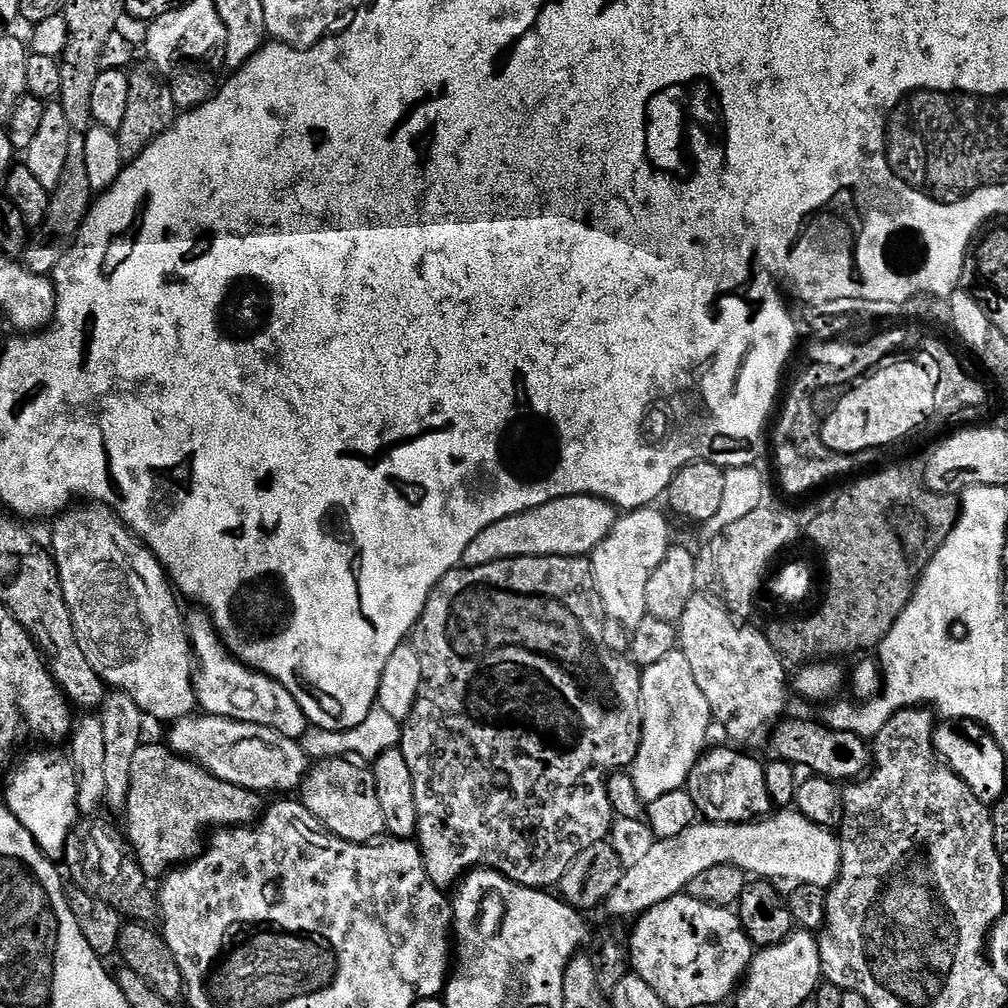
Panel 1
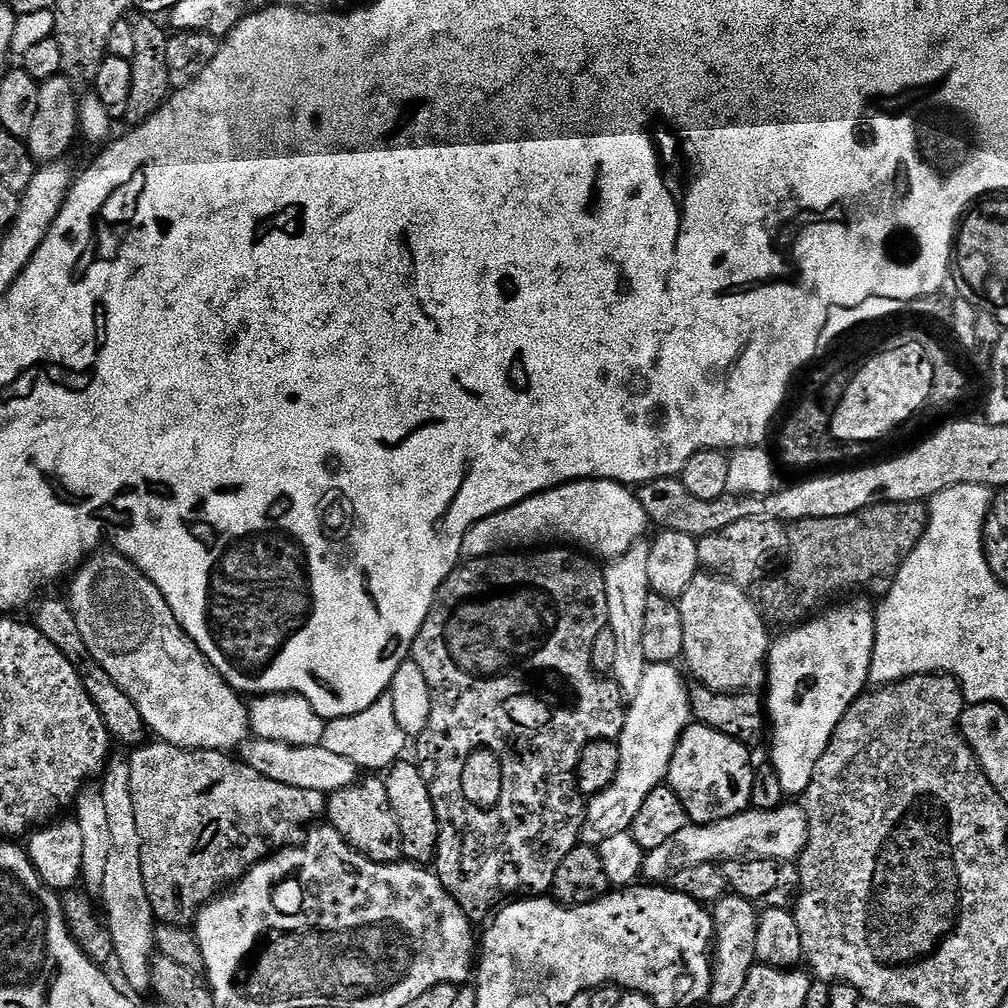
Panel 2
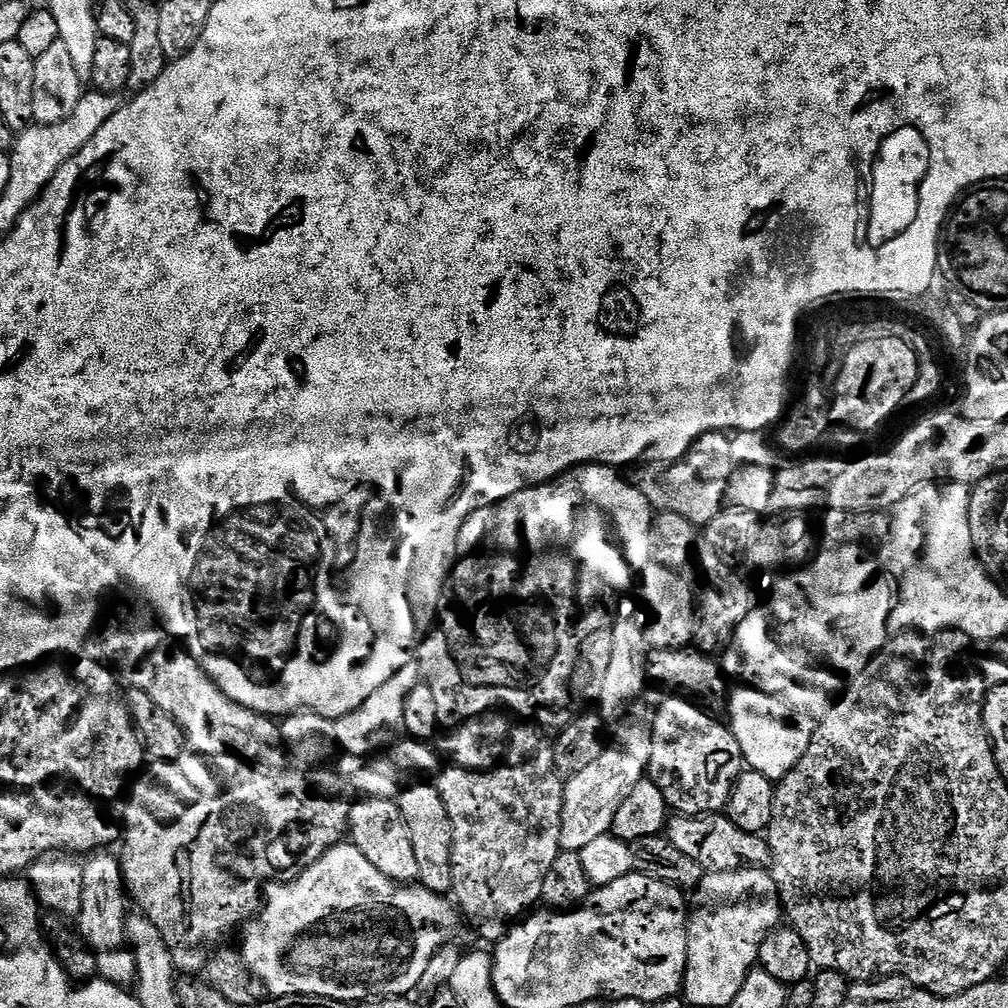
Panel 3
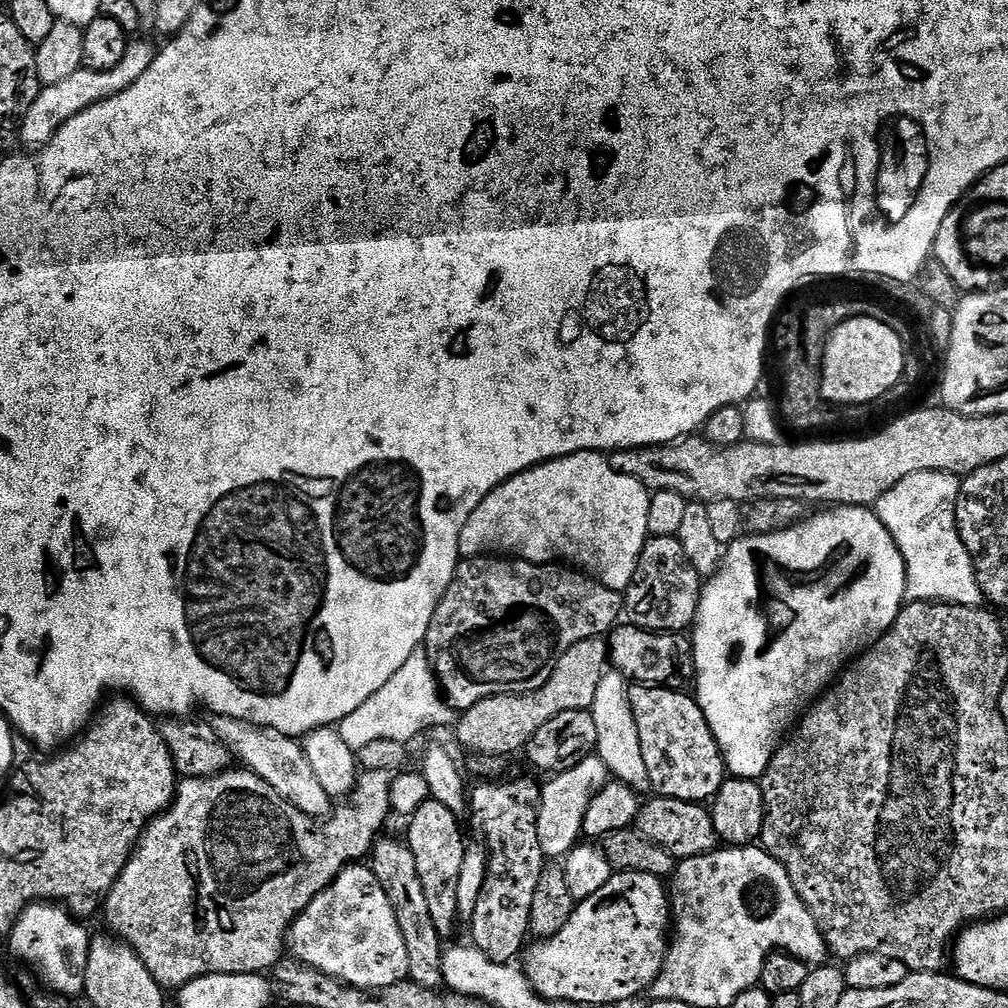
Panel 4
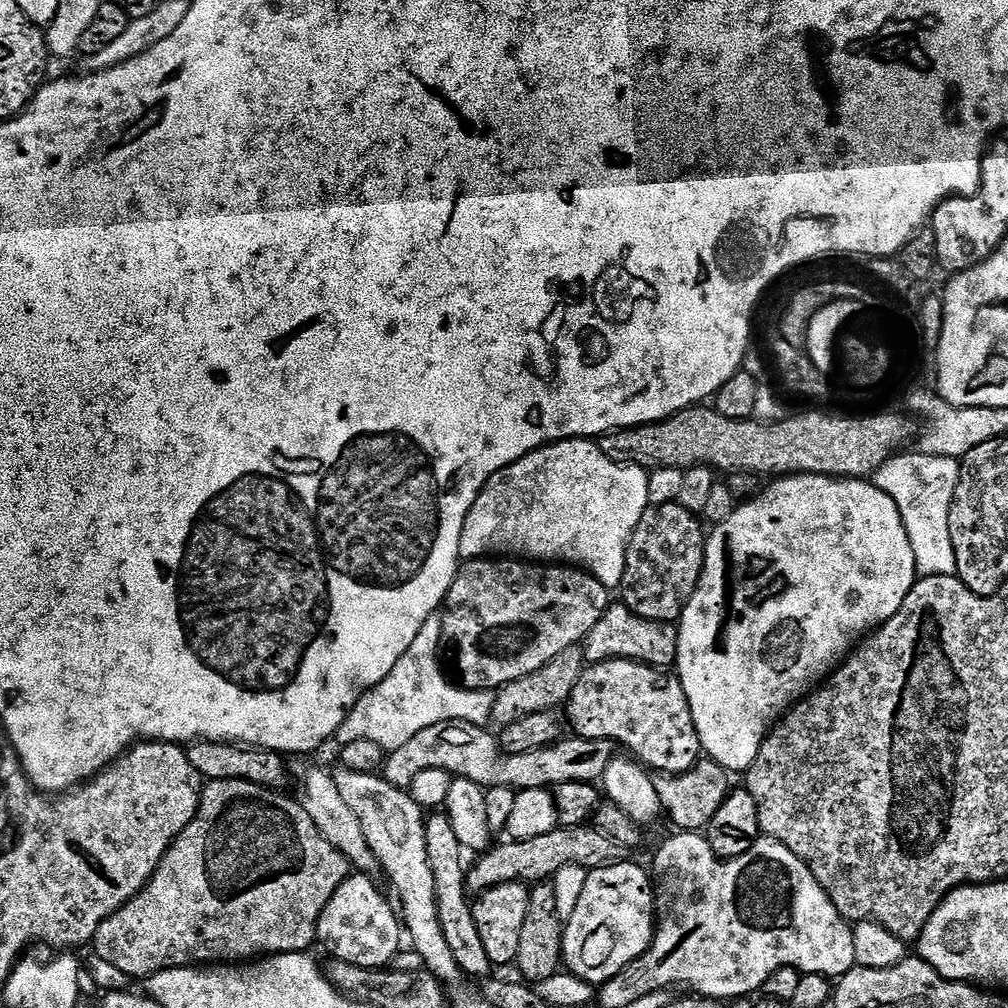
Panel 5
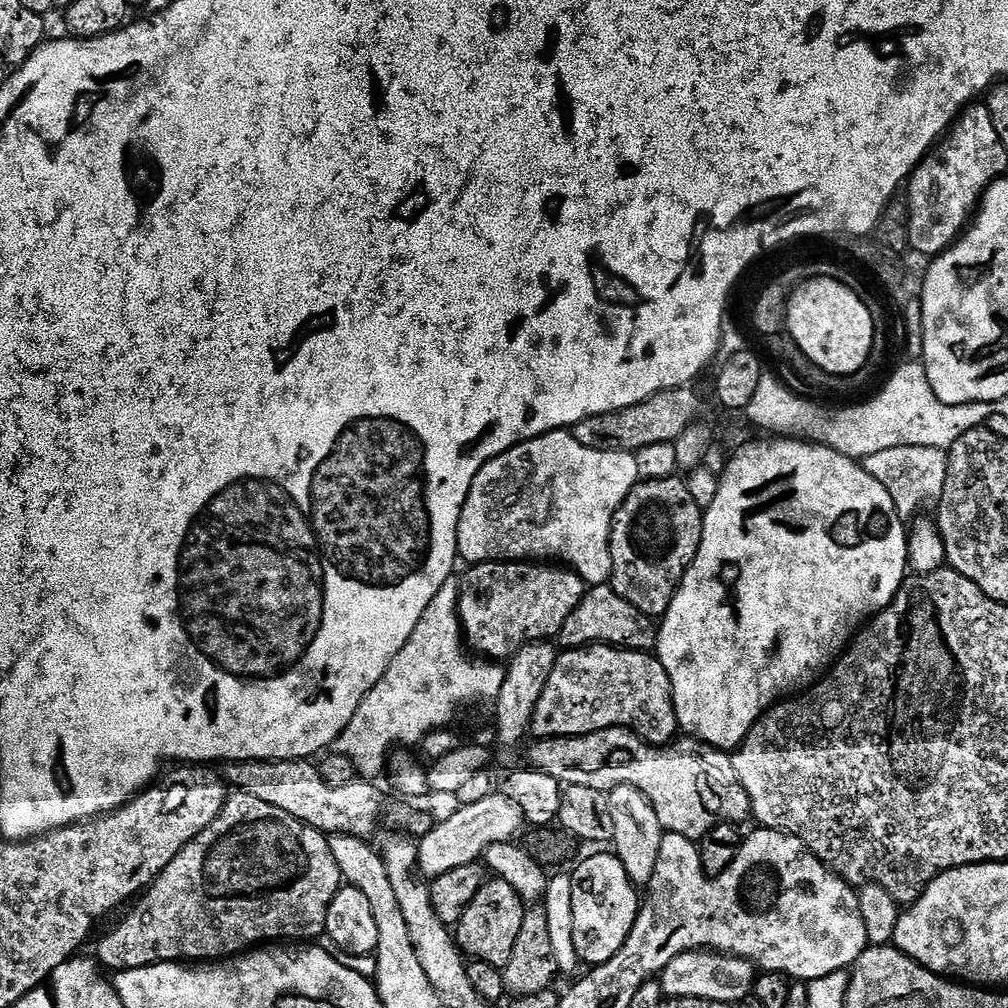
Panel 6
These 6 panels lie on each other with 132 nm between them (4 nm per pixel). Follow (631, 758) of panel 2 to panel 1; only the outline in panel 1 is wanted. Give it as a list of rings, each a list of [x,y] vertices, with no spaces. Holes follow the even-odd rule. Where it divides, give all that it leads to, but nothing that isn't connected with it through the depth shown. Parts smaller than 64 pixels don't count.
[[[678,650],[666,654],[662,662],[643,669],[640,701],[644,704],[642,738],[636,761],[630,766],[630,775],[640,799],[647,802],[687,785],[692,767],[705,751],[708,727],[713,727],[714,721],[706,694],[702,694],[698,682],[694,682],[690,662],[686,662]]]

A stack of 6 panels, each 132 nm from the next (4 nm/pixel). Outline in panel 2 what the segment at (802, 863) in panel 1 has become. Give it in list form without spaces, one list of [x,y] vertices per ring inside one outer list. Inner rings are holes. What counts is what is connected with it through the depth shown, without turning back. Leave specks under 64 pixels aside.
[[[788,802],[776,809],[749,810],[739,812],[734,818],[719,820],[713,824],[693,824],[689,823],[687,828],[678,830],[670,842],[662,842],[662,846],[655,848],[653,852],[647,853],[644,858],[643,879],[648,882],[664,882],[667,878],[675,877],[676,873],[690,866],[699,864],[711,864],[713,862],[723,862],[725,860],[739,860],[741,858],[751,858],[753,860],[782,860],[792,862],[804,851],[808,841],[808,823],[804,817],[803,807]]]

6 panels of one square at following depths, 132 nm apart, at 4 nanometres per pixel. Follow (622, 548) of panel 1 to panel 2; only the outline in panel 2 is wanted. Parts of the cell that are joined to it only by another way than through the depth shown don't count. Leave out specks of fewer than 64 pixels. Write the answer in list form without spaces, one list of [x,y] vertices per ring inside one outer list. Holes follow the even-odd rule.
[[[650,543],[635,544],[630,550],[626,550],[626,554],[617,556],[607,567],[603,569],[603,573],[608,599],[608,627],[612,628],[618,644],[611,675],[620,685],[620,691],[625,697],[631,698],[636,695],[638,686],[642,686],[642,674],[649,666],[646,654],[642,650],[642,634],[646,626],[646,602],[650,595]]]

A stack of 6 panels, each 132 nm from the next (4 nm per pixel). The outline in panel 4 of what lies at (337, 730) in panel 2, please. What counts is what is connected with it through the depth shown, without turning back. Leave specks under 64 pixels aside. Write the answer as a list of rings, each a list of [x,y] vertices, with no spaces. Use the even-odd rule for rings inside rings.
[[[418,650],[406,658],[402,670],[382,686],[354,714],[350,714],[345,720],[341,720],[338,730],[342,734],[342,742],[354,750],[367,746],[370,742],[378,742],[378,738],[386,738],[390,742],[402,742],[407,745],[419,734],[423,728],[431,724],[457,723],[458,716],[445,704],[445,699],[437,683],[437,676],[433,672],[432,664],[424,650]]]

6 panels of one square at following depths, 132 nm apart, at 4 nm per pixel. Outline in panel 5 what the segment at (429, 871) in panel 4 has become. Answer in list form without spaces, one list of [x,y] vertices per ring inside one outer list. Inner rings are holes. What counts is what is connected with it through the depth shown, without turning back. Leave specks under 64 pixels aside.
[[[432,814],[427,817],[426,854],[430,858],[430,870],[434,870],[434,890],[438,906],[438,922],[442,922],[442,934],[446,934],[446,943],[450,946],[450,954],[454,954],[454,962],[458,962],[461,973],[465,977],[493,975],[494,966],[482,947],[482,938],[478,935],[473,905],[468,904],[469,895],[466,893],[466,864],[460,861],[462,849],[458,838],[454,838],[454,830],[450,826],[447,815]]]

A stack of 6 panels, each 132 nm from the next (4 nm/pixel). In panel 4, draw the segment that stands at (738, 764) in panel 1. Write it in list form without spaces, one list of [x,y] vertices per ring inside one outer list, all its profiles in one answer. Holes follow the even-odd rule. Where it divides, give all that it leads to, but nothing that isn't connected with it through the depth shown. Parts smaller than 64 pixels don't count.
[[[637,684],[629,687],[628,702],[638,726],[643,761],[656,796],[708,802],[726,779],[724,758],[695,699],[672,686]]]

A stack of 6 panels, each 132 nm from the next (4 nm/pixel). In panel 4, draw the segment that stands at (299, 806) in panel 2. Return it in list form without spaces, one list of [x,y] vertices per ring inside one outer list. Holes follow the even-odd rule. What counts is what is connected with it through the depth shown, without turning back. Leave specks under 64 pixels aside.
[[[236,771],[220,772],[217,776],[207,776],[206,778],[181,779],[172,805],[148,823],[136,844],[136,849],[132,851],[131,858],[126,862],[122,874],[118,874],[114,886],[102,904],[102,916],[104,912],[109,926],[113,928],[111,931],[128,947],[133,948],[138,954],[138,958],[146,966],[146,970],[150,970],[150,974],[154,974],[156,981],[165,990],[171,990],[171,988],[179,990],[182,986],[186,986],[186,982],[199,976],[209,976],[210,974],[250,974],[254,976],[273,969],[275,964],[286,956],[286,937],[293,922],[304,913],[306,906],[310,906],[310,902],[314,902],[314,898],[318,898],[318,894],[322,894],[322,890],[326,890],[336,881],[343,868],[348,867],[349,864],[363,861],[371,853],[372,846],[378,839],[376,831],[387,822],[388,816],[390,817],[392,812],[390,790],[394,776],[390,772],[361,771],[350,796],[352,804],[346,805],[345,808],[337,807],[327,819],[324,819],[302,814],[302,810],[298,810],[290,802],[286,802],[286,798],[282,798],[282,794],[278,794],[278,790],[274,790],[266,782],[262,782],[262,778],[258,778],[253,772]]]

